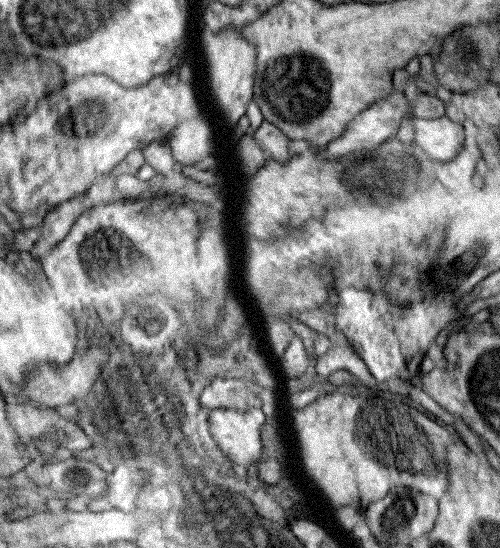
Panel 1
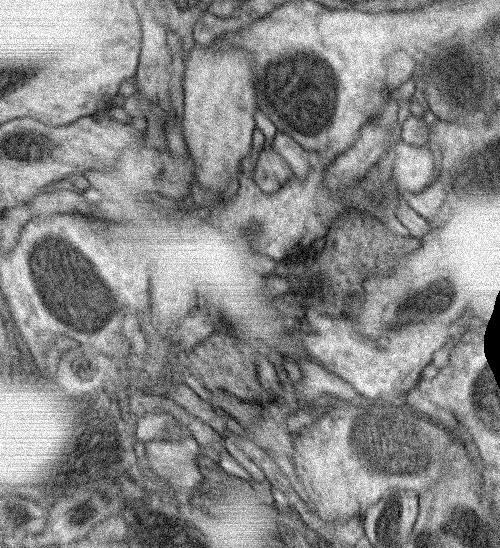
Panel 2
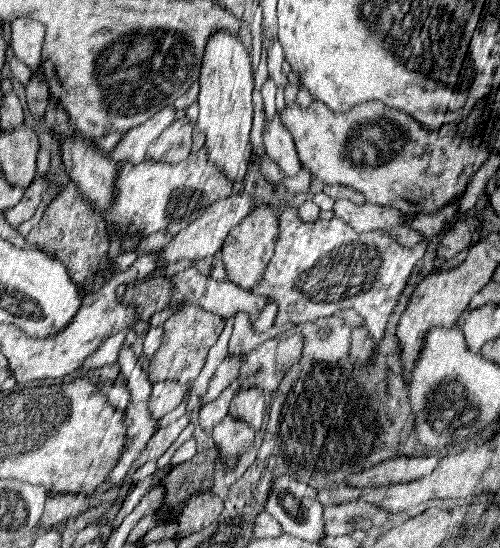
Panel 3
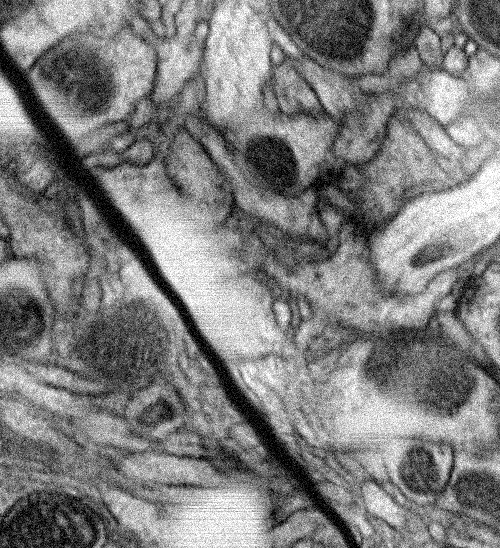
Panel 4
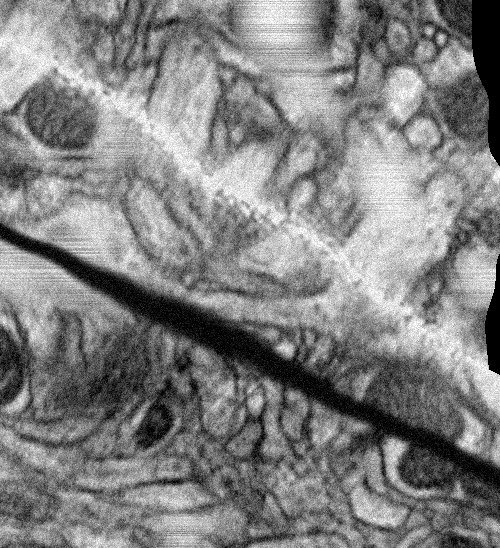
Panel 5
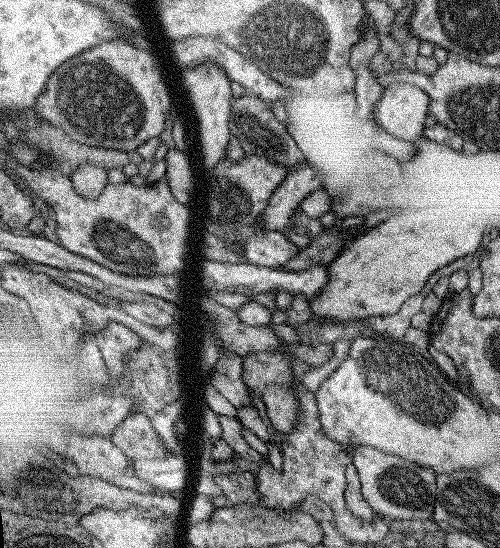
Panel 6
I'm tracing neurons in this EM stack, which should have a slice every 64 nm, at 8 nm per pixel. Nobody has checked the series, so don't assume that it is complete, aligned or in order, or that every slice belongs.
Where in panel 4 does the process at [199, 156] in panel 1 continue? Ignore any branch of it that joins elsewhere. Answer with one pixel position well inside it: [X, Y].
[179, 58]

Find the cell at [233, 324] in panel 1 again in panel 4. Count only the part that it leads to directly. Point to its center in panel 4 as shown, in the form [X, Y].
[209, 195]

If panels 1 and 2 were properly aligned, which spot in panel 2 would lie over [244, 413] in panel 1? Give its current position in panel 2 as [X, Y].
[179, 444]

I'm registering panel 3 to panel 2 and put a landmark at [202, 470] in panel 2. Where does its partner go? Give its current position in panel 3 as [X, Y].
[208, 463]

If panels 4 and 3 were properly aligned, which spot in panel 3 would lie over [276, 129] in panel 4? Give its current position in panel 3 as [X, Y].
[184, 179]

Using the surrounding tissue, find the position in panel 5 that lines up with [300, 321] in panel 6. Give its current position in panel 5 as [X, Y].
[322, 353]

